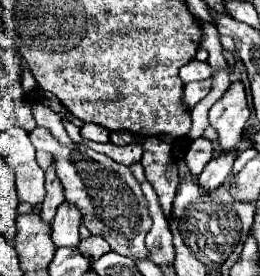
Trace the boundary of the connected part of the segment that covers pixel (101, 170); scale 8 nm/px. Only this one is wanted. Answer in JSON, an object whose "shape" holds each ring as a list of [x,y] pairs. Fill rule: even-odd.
{"shape":[[[36,126],[36,130],[30,132],[30,142],[36,150],[44,150],[52,156],[56,174],[64,186],[66,202],[82,212],[82,224],[90,234],[102,236],[110,248],[122,256],[144,258],[148,254],[144,248],[144,236],[152,226],[152,216],[148,212],[148,200],[140,190],[140,182],[128,166],[118,164],[84,144],[64,146],[44,126]]]}

